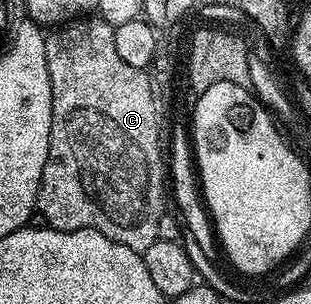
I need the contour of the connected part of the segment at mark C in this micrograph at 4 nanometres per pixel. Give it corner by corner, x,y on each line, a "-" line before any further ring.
104,19
87,20
62,24
45,39
53,110
49,158
43,167
37,209
46,217
50,229
98,229
107,239
123,243
131,247
131,251
143,255
151,243
158,241
159,219
167,212
167,179
162,174
157,119
154,117
154,82
146,70
131,67
119,59
119,51
115,51
114,26

